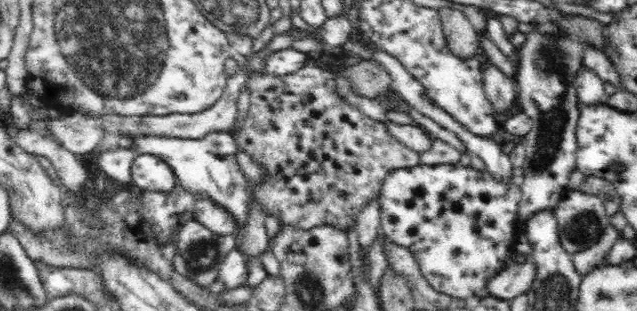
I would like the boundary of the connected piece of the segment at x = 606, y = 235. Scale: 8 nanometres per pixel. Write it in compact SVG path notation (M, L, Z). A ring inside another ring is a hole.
M609 224L595 245L572 254L575 270L584 276L594 268L602 266L620 236L621 233Z

